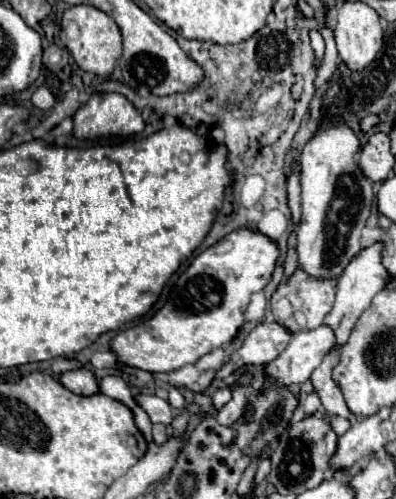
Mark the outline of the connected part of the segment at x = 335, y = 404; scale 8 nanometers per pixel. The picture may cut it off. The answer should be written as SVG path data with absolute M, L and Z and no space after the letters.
M332 351L324 357L324 361L320 363L320 367L314 369L310 381L314 385L314 391L318 393L324 409L328 413L334 413L334 415L340 415L340 417L346 417L346 419L354 419L352 413L348 411L344 399L342 399L342 393L338 389L338 385L332 381L330 377L330 371L334 369L334 365L338 363L338 351Z

